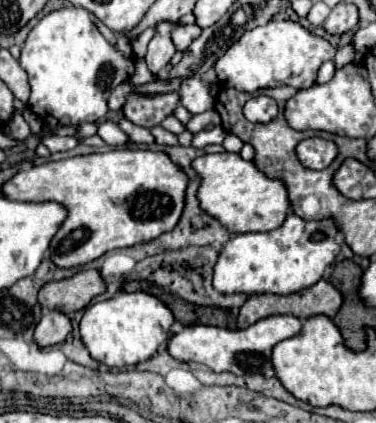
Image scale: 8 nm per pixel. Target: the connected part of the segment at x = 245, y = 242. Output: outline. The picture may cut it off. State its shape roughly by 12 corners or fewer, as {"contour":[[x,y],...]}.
{"contour":[[288,214],[234,234],[214,266],[222,294],[292,294],[340,252],[332,220]]}

